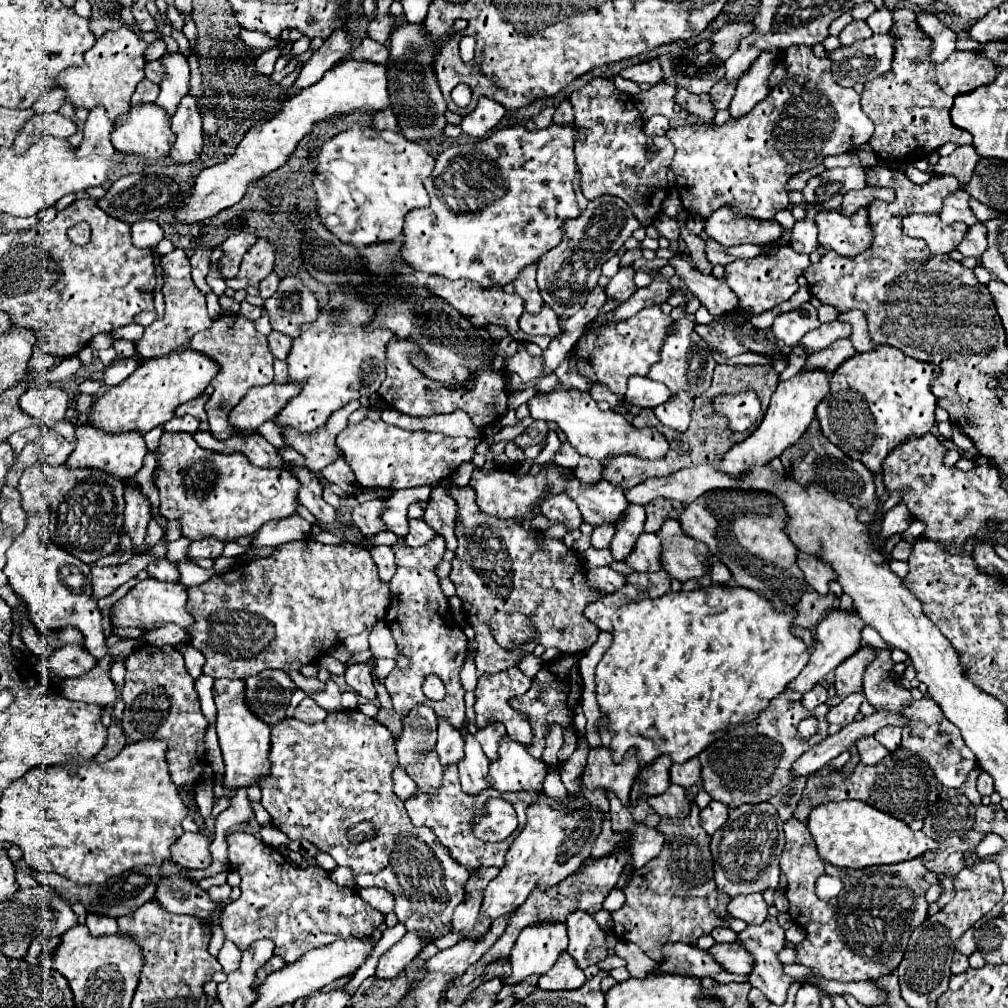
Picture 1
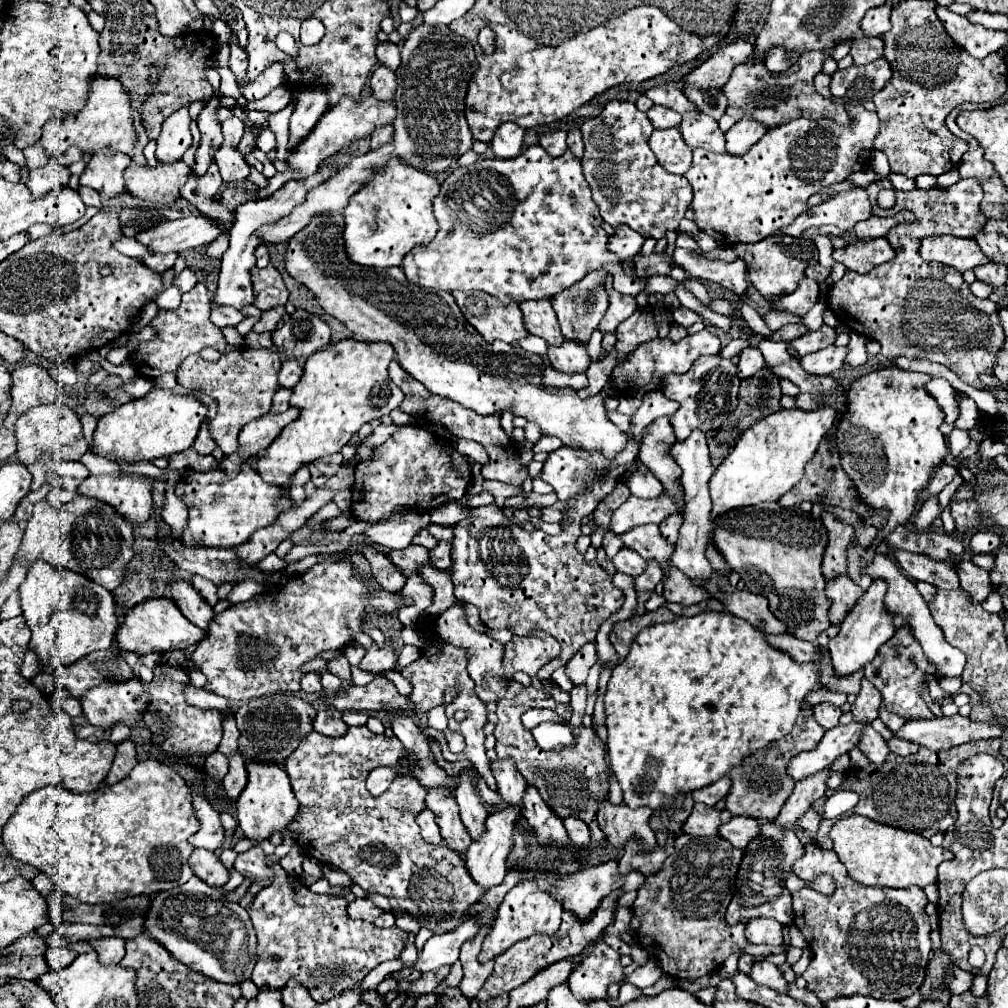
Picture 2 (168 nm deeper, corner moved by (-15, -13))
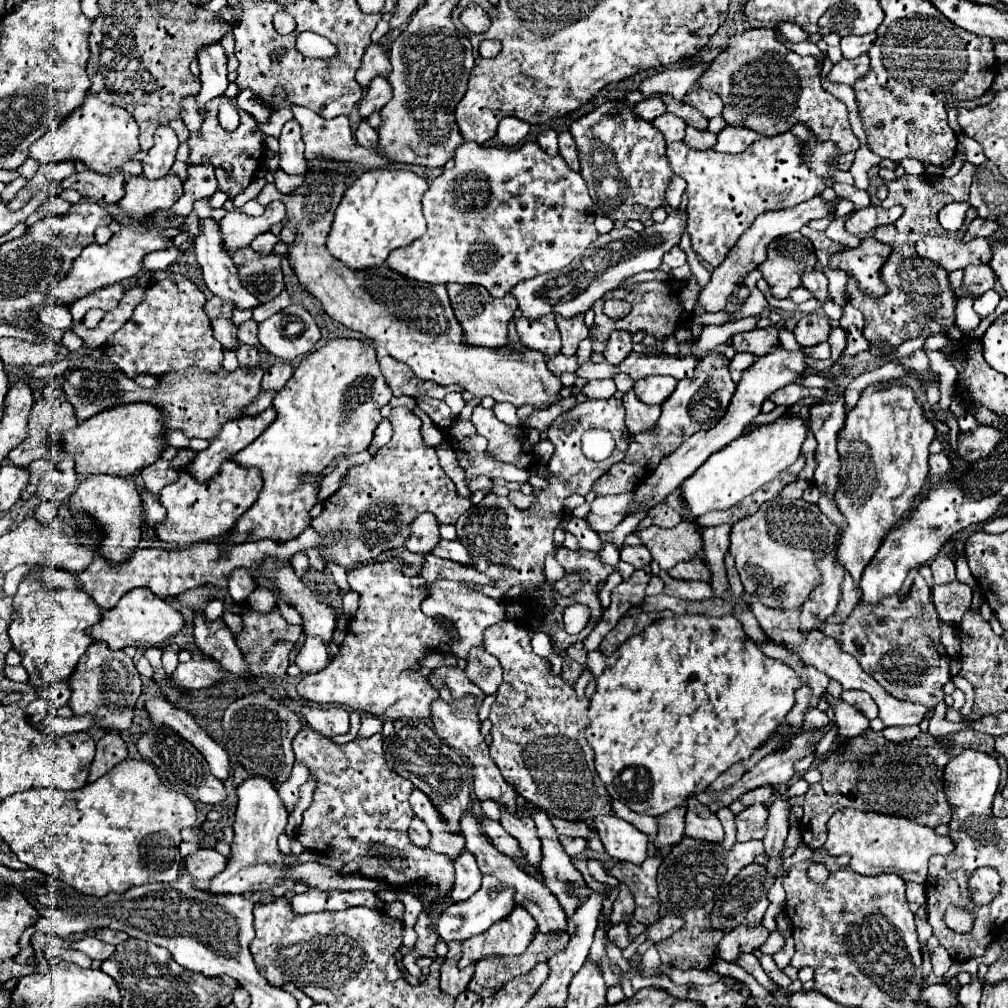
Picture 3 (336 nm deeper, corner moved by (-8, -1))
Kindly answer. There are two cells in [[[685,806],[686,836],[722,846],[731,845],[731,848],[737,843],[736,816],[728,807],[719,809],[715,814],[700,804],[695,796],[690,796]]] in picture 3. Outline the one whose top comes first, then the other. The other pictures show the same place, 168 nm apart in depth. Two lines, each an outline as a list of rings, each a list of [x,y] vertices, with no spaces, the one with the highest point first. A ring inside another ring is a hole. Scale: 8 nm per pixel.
[[[690,796],[685,806],[686,836],[709,843],[723,844],[724,829],[715,812],[700,804],[695,796]]]
[[[723,807],[719,809],[716,813],[717,818],[719,819],[721,826],[724,829],[724,845],[731,845],[731,848],[737,843],[737,831],[736,831],[736,823],[735,823],[735,814],[731,812],[728,807]]]

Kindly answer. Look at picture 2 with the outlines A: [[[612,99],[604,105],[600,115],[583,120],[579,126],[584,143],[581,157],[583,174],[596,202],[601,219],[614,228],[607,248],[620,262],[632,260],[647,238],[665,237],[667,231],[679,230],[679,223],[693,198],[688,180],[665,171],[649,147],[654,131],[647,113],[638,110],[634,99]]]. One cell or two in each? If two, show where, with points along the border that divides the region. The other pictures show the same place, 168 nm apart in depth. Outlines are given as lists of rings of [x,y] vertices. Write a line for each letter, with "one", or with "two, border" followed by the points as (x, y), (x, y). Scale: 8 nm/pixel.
A: two, border (614, 228), (620, 223), (624, 223), (646, 238)

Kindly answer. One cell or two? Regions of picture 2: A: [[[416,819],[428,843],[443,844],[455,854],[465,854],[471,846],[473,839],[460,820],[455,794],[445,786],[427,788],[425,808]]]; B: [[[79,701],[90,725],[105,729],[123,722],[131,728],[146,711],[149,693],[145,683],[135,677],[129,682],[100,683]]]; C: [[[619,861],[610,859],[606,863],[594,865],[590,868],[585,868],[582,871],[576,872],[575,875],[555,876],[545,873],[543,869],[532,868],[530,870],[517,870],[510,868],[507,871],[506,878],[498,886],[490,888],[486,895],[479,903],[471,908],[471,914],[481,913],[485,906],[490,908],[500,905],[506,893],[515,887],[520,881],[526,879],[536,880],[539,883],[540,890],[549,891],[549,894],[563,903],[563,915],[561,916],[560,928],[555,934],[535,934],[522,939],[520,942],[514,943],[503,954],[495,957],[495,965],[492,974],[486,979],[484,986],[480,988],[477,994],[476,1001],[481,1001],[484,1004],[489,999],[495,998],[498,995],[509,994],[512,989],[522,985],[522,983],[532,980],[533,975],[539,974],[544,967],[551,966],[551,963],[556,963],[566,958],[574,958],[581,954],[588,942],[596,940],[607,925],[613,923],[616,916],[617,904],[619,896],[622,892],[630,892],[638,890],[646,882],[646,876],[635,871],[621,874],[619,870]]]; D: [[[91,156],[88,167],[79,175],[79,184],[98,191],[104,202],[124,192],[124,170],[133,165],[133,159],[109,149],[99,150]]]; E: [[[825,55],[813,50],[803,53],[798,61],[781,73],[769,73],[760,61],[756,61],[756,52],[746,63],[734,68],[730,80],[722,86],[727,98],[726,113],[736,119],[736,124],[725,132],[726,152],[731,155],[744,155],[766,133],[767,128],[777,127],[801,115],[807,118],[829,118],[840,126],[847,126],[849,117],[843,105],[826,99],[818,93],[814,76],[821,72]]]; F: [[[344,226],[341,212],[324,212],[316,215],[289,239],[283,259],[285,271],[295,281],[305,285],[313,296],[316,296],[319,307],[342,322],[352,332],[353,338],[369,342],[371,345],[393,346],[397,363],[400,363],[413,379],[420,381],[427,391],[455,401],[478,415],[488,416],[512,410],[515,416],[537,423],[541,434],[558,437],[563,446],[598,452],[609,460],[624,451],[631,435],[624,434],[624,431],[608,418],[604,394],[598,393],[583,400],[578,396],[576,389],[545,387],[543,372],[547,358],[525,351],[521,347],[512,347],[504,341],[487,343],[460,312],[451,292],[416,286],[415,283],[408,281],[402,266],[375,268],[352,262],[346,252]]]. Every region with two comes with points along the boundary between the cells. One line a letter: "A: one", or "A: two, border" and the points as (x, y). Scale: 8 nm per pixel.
A: two, border (425, 808), (434, 816), (443, 843)
B: one
C: two, border (621, 892), (618, 889), (612, 890), (583, 919), (576, 917), (569, 910), (565, 910)
D: one
E: two, border (736, 122), (740, 118), (749, 117), (761, 122), (766, 128)
F: one

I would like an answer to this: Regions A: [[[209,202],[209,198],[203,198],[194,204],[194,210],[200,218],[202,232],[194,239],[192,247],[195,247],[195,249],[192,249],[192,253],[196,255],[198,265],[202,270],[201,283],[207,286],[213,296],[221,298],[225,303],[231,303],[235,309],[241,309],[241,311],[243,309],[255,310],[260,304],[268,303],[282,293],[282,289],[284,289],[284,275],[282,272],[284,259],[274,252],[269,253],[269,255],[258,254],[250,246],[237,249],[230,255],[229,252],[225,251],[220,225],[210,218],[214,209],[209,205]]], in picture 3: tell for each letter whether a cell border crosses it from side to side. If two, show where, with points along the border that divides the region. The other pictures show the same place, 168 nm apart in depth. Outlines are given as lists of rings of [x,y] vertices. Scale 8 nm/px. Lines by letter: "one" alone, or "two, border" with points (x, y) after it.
A: two, border (231, 255), (240, 284), (260, 303)

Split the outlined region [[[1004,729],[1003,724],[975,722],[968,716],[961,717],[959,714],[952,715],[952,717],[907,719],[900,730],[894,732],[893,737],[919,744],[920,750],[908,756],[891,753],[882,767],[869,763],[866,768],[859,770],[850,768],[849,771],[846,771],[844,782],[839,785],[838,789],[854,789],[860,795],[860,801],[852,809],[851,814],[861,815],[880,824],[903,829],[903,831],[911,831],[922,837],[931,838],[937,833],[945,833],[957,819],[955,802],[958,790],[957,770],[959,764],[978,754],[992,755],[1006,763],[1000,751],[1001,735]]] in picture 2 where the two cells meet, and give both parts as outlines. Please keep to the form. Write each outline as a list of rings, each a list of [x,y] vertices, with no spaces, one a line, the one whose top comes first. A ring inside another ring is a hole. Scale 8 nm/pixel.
[[[959,714],[952,717],[913,718],[893,737],[919,744],[920,748],[941,751],[979,739],[1001,738],[1005,726],[995,722],[975,722]]]
[[[993,738],[979,739],[936,752],[920,748],[916,753],[908,756],[891,753],[882,767],[869,763],[866,768],[859,770],[850,768],[846,771],[844,782],[838,789],[854,789],[860,795],[860,801],[852,809],[851,814],[931,838],[937,833],[945,833],[948,827],[956,822],[955,802],[959,764],[978,754],[992,755],[1006,763],[1000,748],[1001,738]]]

